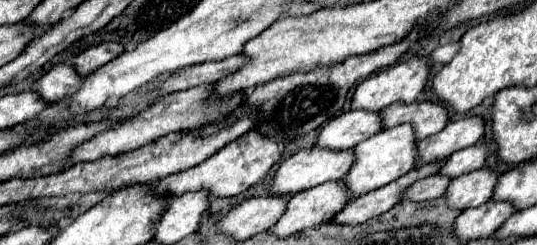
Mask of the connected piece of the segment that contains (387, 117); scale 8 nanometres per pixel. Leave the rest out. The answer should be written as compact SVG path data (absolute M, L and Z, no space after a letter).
M399 101L397 105L385 107L381 115L383 115L385 129L401 125L401 123L411 123L415 127L417 139L435 135L449 121L449 111L441 103L431 103L431 101L411 103L411 105Z

